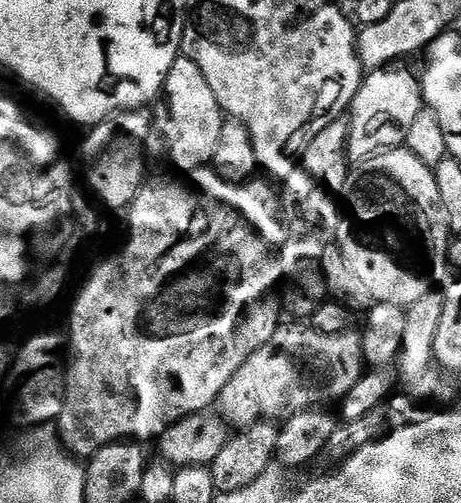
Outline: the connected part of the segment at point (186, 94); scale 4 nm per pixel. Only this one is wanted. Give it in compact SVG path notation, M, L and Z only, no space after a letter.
M183 54L174 66L170 66L170 74L164 83L163 100L164 105L160 113L155 113L154 127L148 134L147 155L165 156L180 174L207 165L218 146L218 134L222 134L226 117L218 106L218 98L214 98L214 90L210 90L206 78L202 78L202 70L198 70L196 63Z

